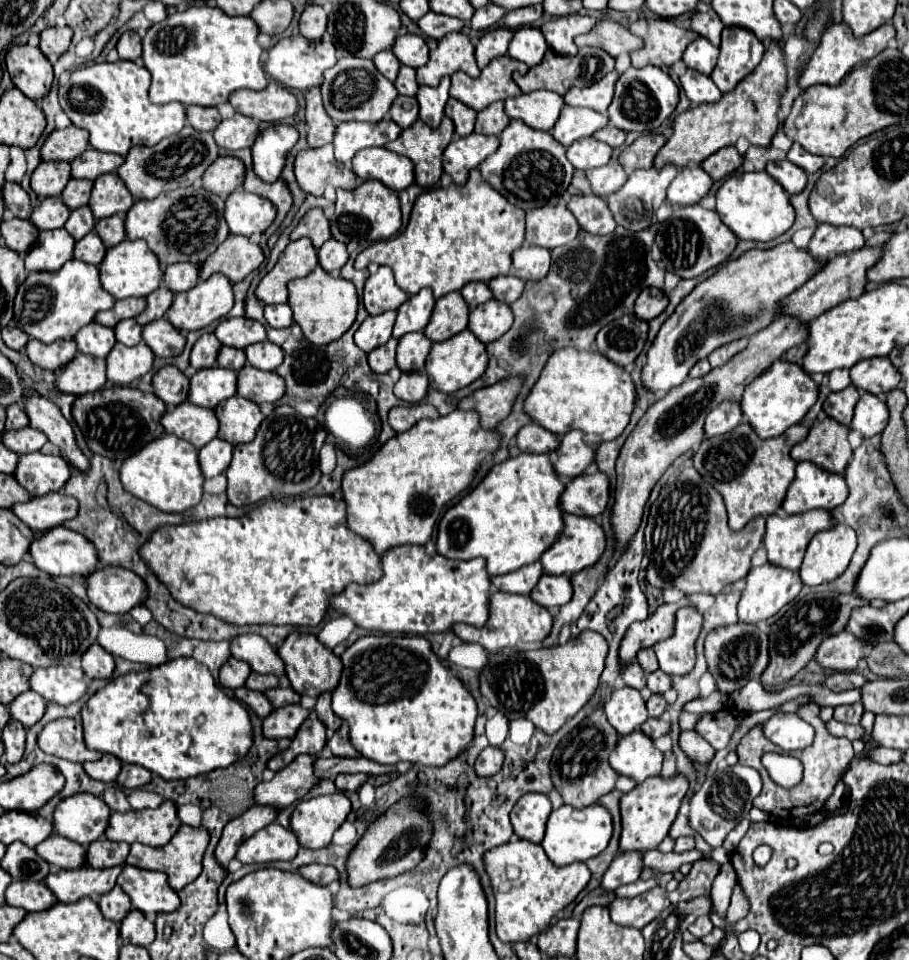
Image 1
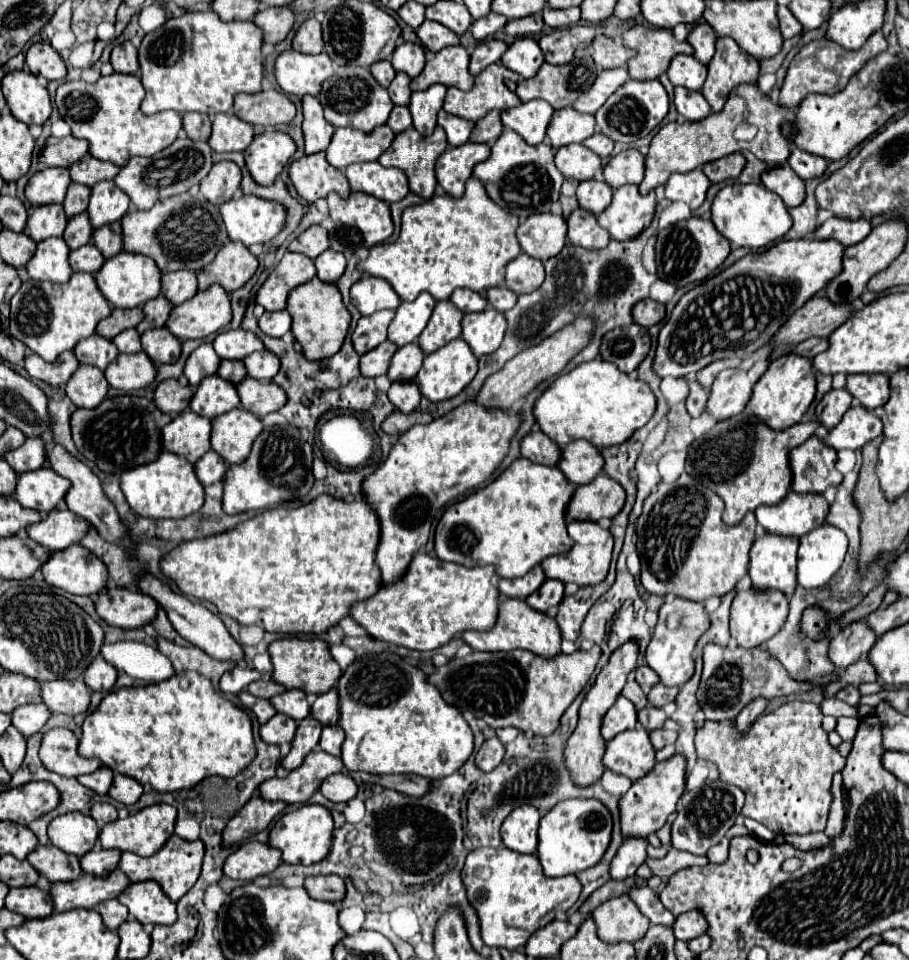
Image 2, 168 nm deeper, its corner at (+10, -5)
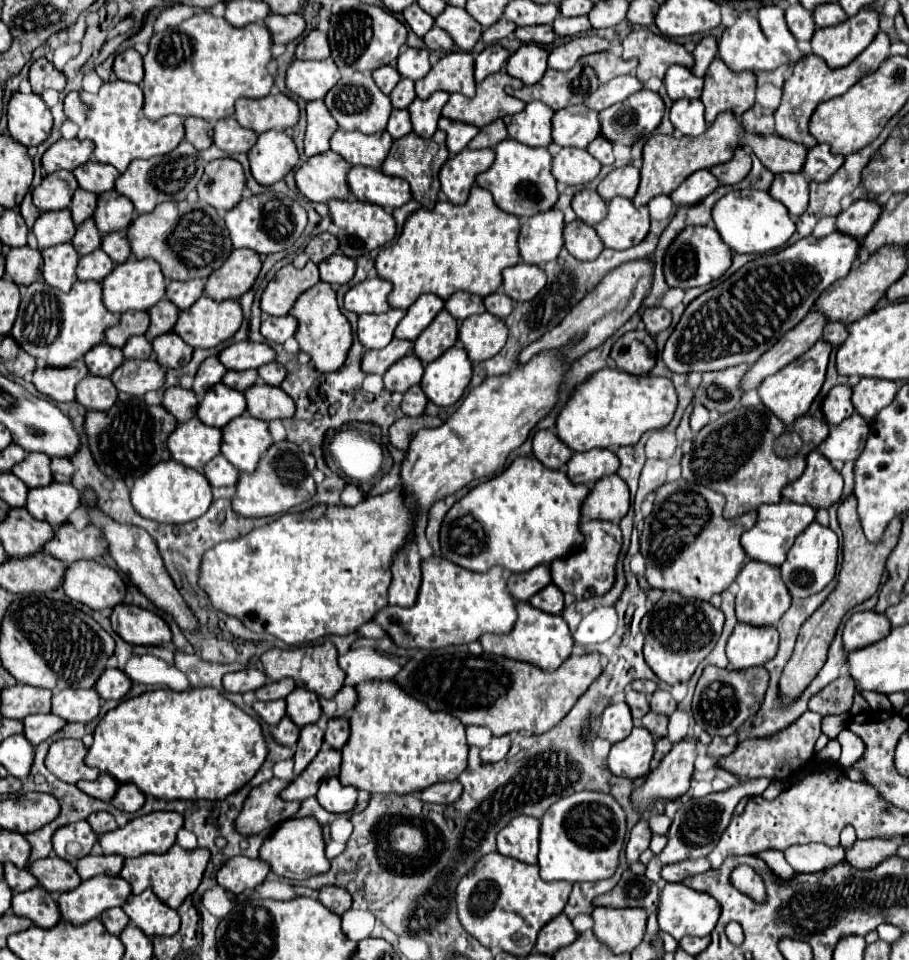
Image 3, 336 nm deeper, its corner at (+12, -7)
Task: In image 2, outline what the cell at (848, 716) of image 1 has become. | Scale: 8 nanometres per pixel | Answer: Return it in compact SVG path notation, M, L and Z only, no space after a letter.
M838 718L838 726L836 732L840 734L842 740L854 740L856 736L856 728L858 728L858 720L856 718Z

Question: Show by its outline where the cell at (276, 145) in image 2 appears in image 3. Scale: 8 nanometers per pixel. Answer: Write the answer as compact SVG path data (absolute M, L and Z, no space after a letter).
M268 130L258 136L258 142L248 152L248 160L254 180L262 186L272 186L294 168L298 152L288 134Z

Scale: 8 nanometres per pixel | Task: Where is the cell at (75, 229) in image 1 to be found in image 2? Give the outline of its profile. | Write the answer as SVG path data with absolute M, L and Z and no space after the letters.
M82 212L82 214L68 220L68 226L64 230L64 240L70 246L70 250L76 250L76 248L80 248L92 240L92 232L94 230L90 226L86 212Z

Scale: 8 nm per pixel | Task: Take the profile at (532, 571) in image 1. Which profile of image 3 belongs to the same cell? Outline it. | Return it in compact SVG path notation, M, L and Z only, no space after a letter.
M536 566L528 572L510 574L508 576L508 590L514 600L530 600L536 592L540 592L544 586L552 582L548 566Z

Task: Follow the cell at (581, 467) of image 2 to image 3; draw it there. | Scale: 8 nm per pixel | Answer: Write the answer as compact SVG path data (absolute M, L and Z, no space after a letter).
M592 448L588 452L574 452L566 464L566 474L576 484L594 486L602 476L610 476L618 470L620 462L614 452Z

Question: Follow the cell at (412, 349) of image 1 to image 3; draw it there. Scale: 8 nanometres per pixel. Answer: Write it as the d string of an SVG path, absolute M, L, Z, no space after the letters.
M404 356L384 374L384 386L390 392L406 392L410 386L418 384L422 378L424 366L416 356Z

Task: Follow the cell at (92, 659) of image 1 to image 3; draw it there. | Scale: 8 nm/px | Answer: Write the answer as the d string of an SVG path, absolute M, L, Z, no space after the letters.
M106 668L100 678L96 680L96 692L100 694L100 698L104 700L122 700L126 696L126 692L130 690L132 680L120 670L120 668Z

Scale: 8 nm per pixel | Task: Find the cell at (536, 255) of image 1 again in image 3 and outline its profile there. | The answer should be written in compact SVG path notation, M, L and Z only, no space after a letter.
M518 262L512 268L506 268L502 272L504 276L504 292L516 300L516 302L526 302L532 300L546 284L546 274L540 266Z

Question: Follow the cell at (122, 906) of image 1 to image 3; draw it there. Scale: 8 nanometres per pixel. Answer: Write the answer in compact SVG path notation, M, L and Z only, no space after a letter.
M122 908L106 910L106 912L100 916L100 920L102 920L102 924L106 926L106 930L108 930L110 934L114 934L114 936L118 936L118 934L124 930L124 926L130 922Z

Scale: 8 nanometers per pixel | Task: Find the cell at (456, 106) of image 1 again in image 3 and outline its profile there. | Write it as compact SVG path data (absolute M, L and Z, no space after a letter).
M440 118L438 120L438 128L446 132L446 144L450 150L450 156L458 154L460 150L464 150L468 146L468 142L476 136L478 128L472 124L464 124L464 122L452 122L448 118Z

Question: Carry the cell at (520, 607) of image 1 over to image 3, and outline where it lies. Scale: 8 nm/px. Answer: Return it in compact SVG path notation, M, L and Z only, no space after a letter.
M518 602L516 612L518 612L516 624L508 634L500 634L500 636L484 634L484 636L480 636L478 642L482 644L482 650L488 654L536 664L542 670L556 670L572 654L572 646L574 646L574 638L568 630L568 624L564 622L564 618L542 612L528 602Z

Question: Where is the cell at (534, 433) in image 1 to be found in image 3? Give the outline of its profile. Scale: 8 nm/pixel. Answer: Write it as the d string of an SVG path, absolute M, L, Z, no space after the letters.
M538 430L534 434L532 452L546 468L562 468L568 456L572 456L572 450L552 430Z

